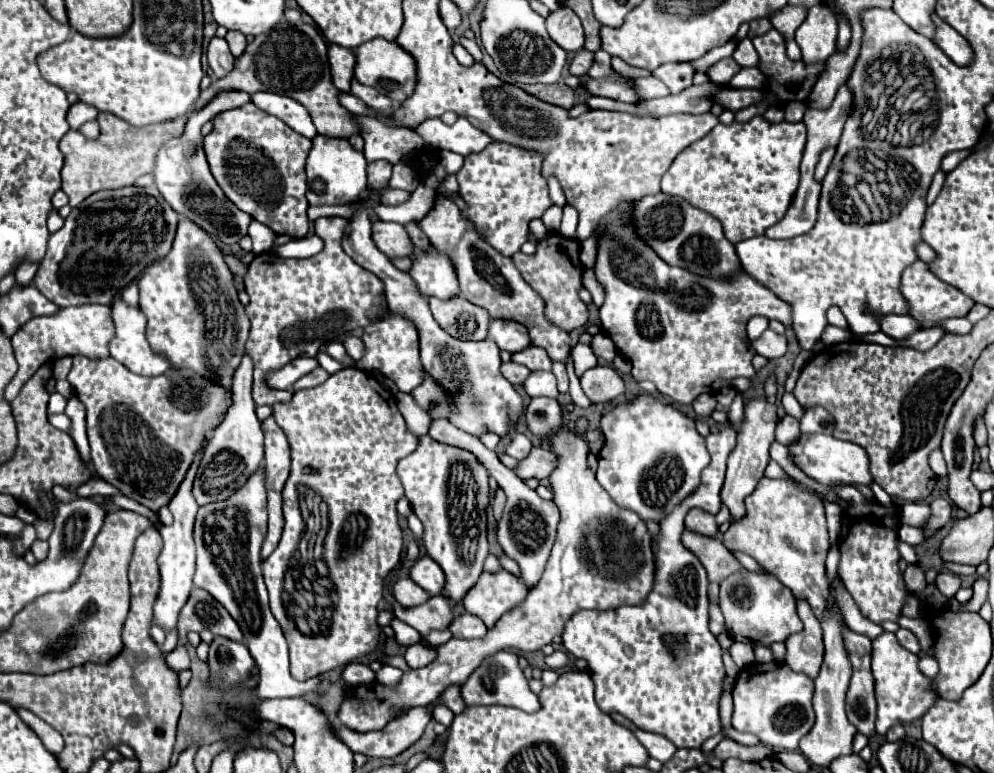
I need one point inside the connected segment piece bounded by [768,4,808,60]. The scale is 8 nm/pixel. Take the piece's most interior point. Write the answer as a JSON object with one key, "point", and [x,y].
{"point":[786,20]}

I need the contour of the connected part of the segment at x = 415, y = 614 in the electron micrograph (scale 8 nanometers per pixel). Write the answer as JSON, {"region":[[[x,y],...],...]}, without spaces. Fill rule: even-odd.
{"region":[[[442,594],[432,596],[424,604],[412,606],[412,608],[404,608],[396,600],[392,600],[390,606],[398,620],[412,626],[420,634],[428,634],[430,630],[446,630],[448,624],[462,612],[462,608],[450,610],[450,606],[446,606],[446,598],[442,598]]]}

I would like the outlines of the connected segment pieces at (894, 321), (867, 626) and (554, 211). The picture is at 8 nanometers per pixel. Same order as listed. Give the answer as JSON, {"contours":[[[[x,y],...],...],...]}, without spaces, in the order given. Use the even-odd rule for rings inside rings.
{"contours":[[[[882,316],[880,318],[880,328],[884,334],[888,334],[890,338],[896,338],[896,340],[902,340],[902,338],[908,338],[910,332],[914,332],[918,328],[918,324],[914,322],[914,318],[910,316]]],[[[838,584],[834,588],[838,588],[838,604],[842,606],[840,610],[844,612],[844,620],[848,624],[848,628],[854,630],[854,632],[860,632],[860,634],[864,634],[864,636],[868,636],[872,640],[878,638],[884,630],[878,624],[874,624],[874,622],[870,622],[870,620],[866,620],[862,616],[862,612],[856,606],[856,602],[852,600],[852,596],[844,590],[844,584]]],[[[550,206],[542,216],[542,222],[546,224],[548,230],[558,230],[560,220],[562,220],[562,208],[560,206]]]]}

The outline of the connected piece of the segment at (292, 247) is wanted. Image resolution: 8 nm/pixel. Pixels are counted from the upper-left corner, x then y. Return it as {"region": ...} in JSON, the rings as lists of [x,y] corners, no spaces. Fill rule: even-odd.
{"region":[[[306,236],[302,240],[290,240],[284,246],[276,248],[282,258],[308,258],[322,250],[322,240],[318,236]]]}

